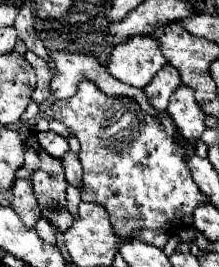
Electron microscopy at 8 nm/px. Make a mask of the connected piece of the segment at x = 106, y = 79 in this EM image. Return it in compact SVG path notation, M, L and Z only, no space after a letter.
M50 51L50 53L52 53L52 59L54 59L54 63L56 63L56 69L58 69L58 75L52 77L50 89L52 89L52 95L56 95L58 99L68 99L68 97L72 97L72 95L76 93L80 81L92 81L92 83L96 83L96 85L98 85L106 95L110 95L110 97L130 97L130 99L134 99L134 101L142 107L144 113L148 113L148 115L152 115L152 117L156 117L156 119L166 119L166 117L170 117L168 113L160 113L160 111L156 111L156 109L152 107L152 103L150 103L148 95L144 93L144 89L138 89L138 87L132 87L132 85L126 85L126 83L118 81L116 77L112 77L112 73L110 73L102 63L98 63L98 59L94 59L94 57L90 57L90 55L66 53L66 51L62 51L62 53L60 53L60 51Z

